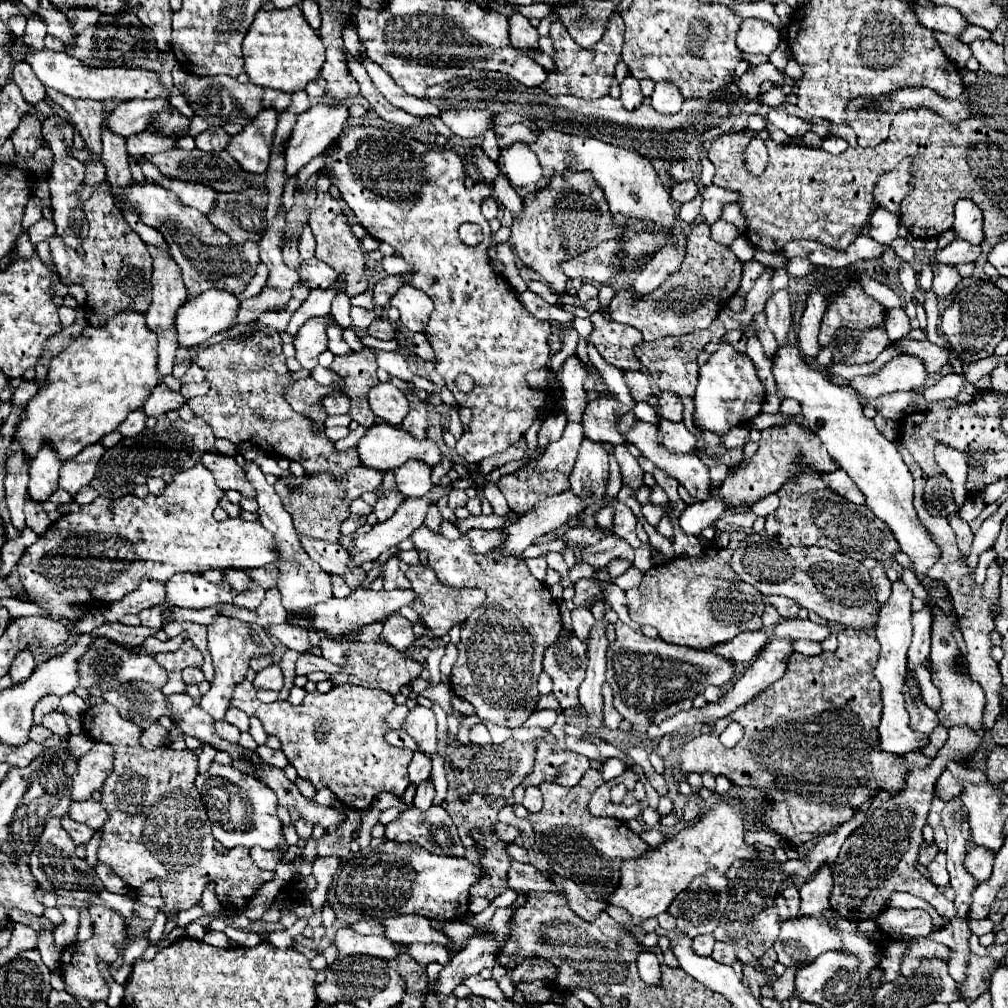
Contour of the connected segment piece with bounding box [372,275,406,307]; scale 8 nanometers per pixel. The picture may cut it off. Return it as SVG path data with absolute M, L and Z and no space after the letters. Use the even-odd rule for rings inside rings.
M388 275L388 277L380 279L374 285L374 289L372 289L372 293L374 293L374 307L386 307L390 295L396 293L396 289L400 287L400 283L406 283L406 281L400 279L400 277L394 277L394 275Z

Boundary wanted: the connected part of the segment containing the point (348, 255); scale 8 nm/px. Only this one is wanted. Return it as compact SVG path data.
M320 179L316 183L316 203L310 211L310 219L308 219L308 225L314 233L314 239L316 239L316 259L328 263L336 273L346 273L346 295L358 295L358 293L364 293L366 287L368 287L368 275L366 275L366 259L364 259L364 253L362 253L362 247L360 247L360 241L354 237L352 229L350 229L350 223L348 223L348 217L342 209L342 205L330 197L328 193L328 187L330 183L326 179Z

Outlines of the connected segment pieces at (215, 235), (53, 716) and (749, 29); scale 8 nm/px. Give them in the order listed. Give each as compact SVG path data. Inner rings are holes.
M134 181L132 189L124 195L124 199L128 199L128 203L132 205L138 205L142 221L156 227L164 235L166 243L170 245L172 257L182 271L182 279L190 297L198 297L212 287L232 293L242 293L246 289L250 273L254 273L254 269L260 265L258 243L234 243L224 231L214 227L204 213L184 205L172 191L152 181L146 181L144 185Z
M52 711L52 713L46 713L42 717L42 725L46 729L50 729L52 733L60 733L60 735L66 735L68 733L68 725L66 725L66 717L58 711Z
M744 19L736 35L736 45L742 53L770 55L780 43L778 29L760 19Z

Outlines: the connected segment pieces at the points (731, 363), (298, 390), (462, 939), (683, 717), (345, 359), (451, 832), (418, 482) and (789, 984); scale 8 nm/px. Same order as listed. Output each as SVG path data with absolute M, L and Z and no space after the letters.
M722 341L718 351L700 367L700 381L694 395L696 413L694 419L700 427L724 435L730 427L748 423L760 413L760 405L766 397L766 387L756 373L752 359L736 351L730 343Z
M300 379L296 385L288 387L288 403L296 409L296 411L304 411L306 415L312 415L312 419L316 419L316 423L324 421L326 415L320 411L320 395L328 395L336 389L330 387L320 387L318 383L314 383L314 379Z
M454 921L454 923L450 923L450 925L446 927L446 933L452 937L452 941L456 943L458 949L462 949L462 947L466 945L468 937L472 935L472 931L474 931L474 927L464 925L462 921Z
M772 639L772 641L756 655L756 659L754 659L754 661L750 663L750 667L744 671L744 675L732 685L732 689L726 691L726 693L720 697L720 701L716 701L716 703L706 703L706 707L702 707L702 709L680 711L678 715L670 717L660 724L651 724L643 743L645 745L653 745L665 734L680 731L680 728L684 727L684 725L692 725L692 723L712 723L712 721L716 721L716 719L720 719L720 717L730 715L730 713L736 711L740 705L744 705L744 703L750 701L752 697L756 697L756 695L758 695L762 689L766 689L770 683L774 683L774 681L780 677L780 673L784 673L784 667L786 667L786 661L788 661L788 655L790 655L790 653L792 653L792 649L790 649L790 641L788 641L788 639Z
M366 347L352 355L338 355L330 369L344 379L344 387L340 391L352 399L350 417L364 427L372 427L376 423L376 415L372 413L366 395L370 387L378 383L374 349Z
M432 805L426 811L412 807L400 813L396 821L388 823L384 835L388 835L390 841L398 841L398 843L404 841L418 843L420 847L436 855L464 857L466 853L454 821L440 805Z
M412 459L402 467L394 469L396 489L404 497L424 497L432 489L430 481L430 465L420 459Z
M798 965L788 967L788 969L786 969L786 973L774 981L774 985L772 985L774 995L776 995L774 999L784 1001L784 999L788 999L788 997L792 995L792 991L794 991L794 975L796 975L796 971L798 971L798 969L800 969Z

